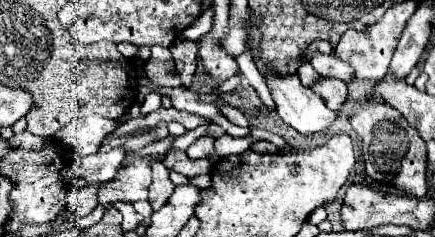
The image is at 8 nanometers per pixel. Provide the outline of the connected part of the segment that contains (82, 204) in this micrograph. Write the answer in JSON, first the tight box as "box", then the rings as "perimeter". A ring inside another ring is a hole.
{"box":[67,185,99,219],"perimeter":[[[87,185],[87,187],[73,187],[67,193],[67,209],[73,213],[73,219],[87,217],[99,203],[97,203],[97,193],[99,185]]]}

